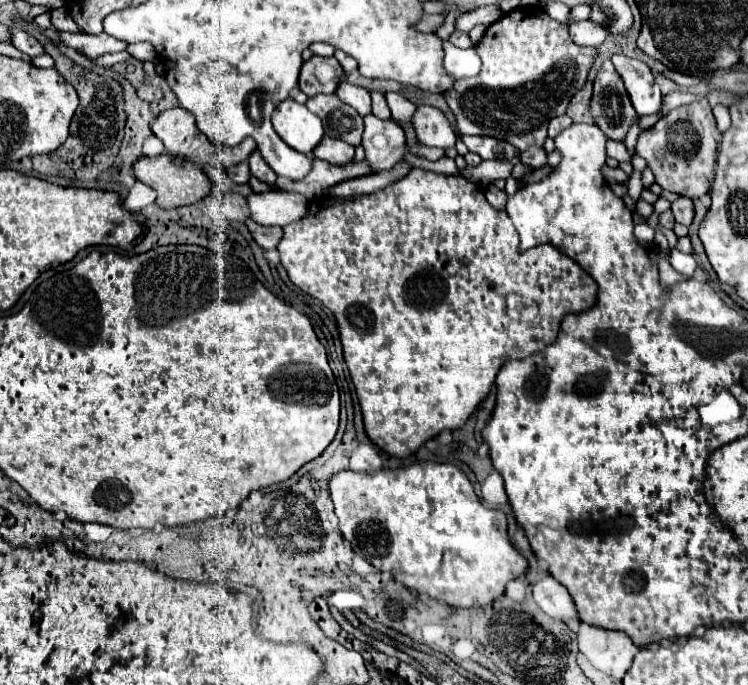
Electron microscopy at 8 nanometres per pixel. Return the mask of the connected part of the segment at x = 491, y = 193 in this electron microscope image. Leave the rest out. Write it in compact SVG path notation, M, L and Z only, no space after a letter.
M491 184L491 186L487 186L487 188L485 188L485 196L487 196L487 200L489 200L489 204L491 204L491 206L505 210L507 196L505 196L505 192L503 192L503 190L499 190L497 186L493 186L493 184Z

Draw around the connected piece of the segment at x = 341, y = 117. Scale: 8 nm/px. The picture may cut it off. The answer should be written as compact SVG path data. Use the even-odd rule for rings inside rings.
M317 94L305 104L313 114L323 120L325 134L359 146L363 134L363 118L357 110L343 104L335 94Z

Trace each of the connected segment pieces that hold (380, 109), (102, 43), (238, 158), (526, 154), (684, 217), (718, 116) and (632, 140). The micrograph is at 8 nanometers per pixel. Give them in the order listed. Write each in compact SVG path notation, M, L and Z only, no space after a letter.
M371 92L371 98L373 98L373 114L377 116L377 118L381 118L381 120L387 120L387 118L391 118L391 112L389 112L389 106L387 106L387 102L385 102L385 96L381 94L381 92Z
M63 32L60 36L67 46L73 46L74 49L81 50L91 60L95 60L101 54L107 54L107 52L121 52L121 50L125 50L129 46L127 42L121 42L121 40L113 38L113 36L107 36L105 32L101 36Z
M245 138L239 146L233 146L233 148L227 148L227 146L217 146L217 160L221 162L223 168L229 168L229 166L235 166L243 160L249 158L249 154L257 148L255 140L253 138Z
M532 146L530 149L520 153L520 161L533 169L539 169L547 164L547 155L543 148Z
M681 196L679 200L673 202L671 210L673 210L673 214L675 214L675 222L679 222L679 224L683 224L683 226L689 226L689 224L693 222L695 210L693 210L693 202L691 202L689 198L683 198L683 196Z
M715 106L713 108L715 120L717 120L717 130L723 134L729 126L731 126L731 118L729 118L729 110L725 106Z
M636 115L632 126L627 133L627 137L624 140L625 146L631 155L635 154L635 144L636 144L638 135L640 133L639 119L640 119L640 116Z

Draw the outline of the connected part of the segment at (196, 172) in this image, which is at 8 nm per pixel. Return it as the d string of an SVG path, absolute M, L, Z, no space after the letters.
M161 154L161 156L155 156L155 158L145 158L143 156L135 164L135 178L141 180L143 184L151 186L157 192L157 196L159 196L157 206L161 206L161 208L179 208L179 206L195 204L213 190L213 182L203 172L203 168L199 168L191 160L183 160L183 158L173 158L171 156L171 160L169 160L167 154Z

